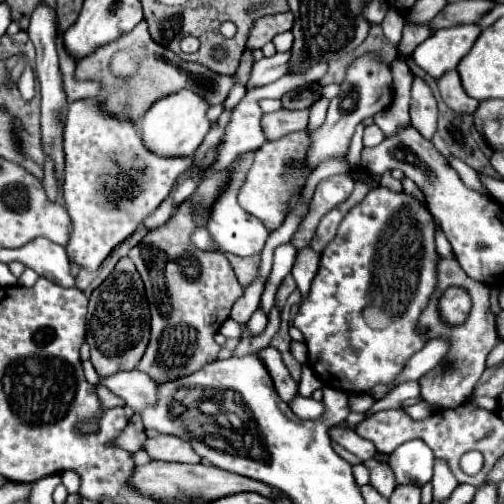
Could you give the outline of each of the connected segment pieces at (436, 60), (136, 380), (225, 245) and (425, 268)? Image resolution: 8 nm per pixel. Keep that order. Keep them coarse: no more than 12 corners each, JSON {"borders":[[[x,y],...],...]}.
{"borders":[[[476,24],[438,30],[412,60],[438,80],[470,52]],[[140,370],[102,378],[136,412],[158,400],[156,382]],[[238,156],[212,208],[208,232],[220,252],[260,254],[262,220],[240,208],[236,194],[254,160]],[[370,190],[294,326],[324,386],[392,386],[426,346],[436,220]]]}

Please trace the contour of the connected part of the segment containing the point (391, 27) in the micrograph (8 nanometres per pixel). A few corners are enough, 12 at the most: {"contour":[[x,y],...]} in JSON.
{"contour":[[386,12],[382,22],[384,34],[398,44],[404,30],[402,12]]}

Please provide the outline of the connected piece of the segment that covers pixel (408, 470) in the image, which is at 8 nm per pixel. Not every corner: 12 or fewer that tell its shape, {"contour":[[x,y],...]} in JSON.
{"contour":[[422,440],[390,454],[398,484],[432,480],[434,454]]}

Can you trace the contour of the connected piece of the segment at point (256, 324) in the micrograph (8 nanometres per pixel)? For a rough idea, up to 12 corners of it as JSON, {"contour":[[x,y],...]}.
{"contour":[[262,306],[244,324],[250,336],[260,336],[268,324]]}

